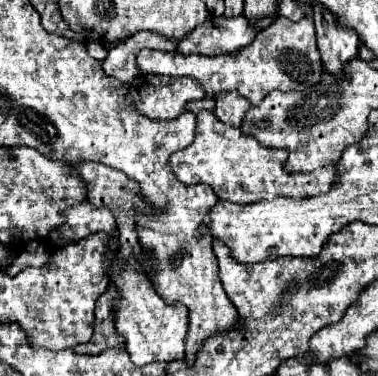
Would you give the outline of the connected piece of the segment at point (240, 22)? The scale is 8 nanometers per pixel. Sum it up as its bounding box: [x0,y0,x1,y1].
[176,17,262,55]

